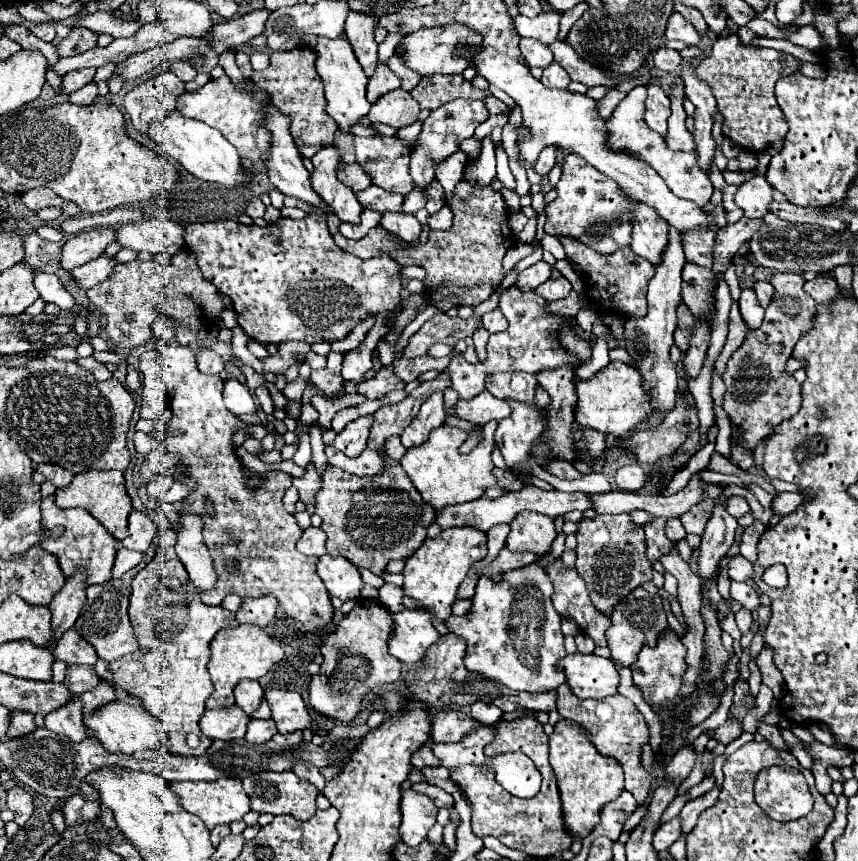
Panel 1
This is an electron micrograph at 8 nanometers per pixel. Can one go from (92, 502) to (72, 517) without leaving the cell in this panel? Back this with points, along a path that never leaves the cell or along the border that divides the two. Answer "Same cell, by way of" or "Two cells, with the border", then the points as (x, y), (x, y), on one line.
Two cells, with the border (55, 502), (59, 508), (84, 508), (118, 541)

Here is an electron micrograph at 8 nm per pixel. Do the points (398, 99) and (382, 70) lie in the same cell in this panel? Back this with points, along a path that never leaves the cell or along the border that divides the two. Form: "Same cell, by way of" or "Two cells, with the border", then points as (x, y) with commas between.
Two cells, with the border (372, 105), (375, 102), (377, 102), (377, 100), (379, 100), (381, 96), (384, 96), (385, 94), (392, 92), (393, 90), (399, 89), (400, 87)

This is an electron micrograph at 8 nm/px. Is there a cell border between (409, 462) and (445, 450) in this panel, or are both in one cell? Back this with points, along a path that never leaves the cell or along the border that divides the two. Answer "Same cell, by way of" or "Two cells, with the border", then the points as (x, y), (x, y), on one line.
Same cell, by way of (411, 460)

